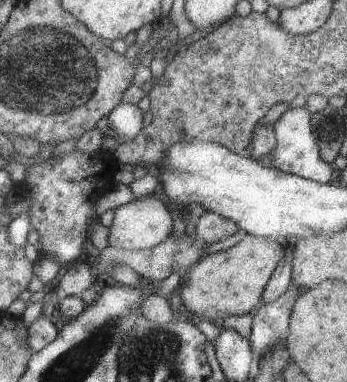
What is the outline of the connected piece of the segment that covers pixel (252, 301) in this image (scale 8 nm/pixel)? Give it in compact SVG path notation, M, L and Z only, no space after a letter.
M249 234L230 249L207 254L183 276L183 304L193 314L207 316L216 323L221 323L227 316L252 314L263 304L261 300L286 255L286 248L283 242L276 239Z

